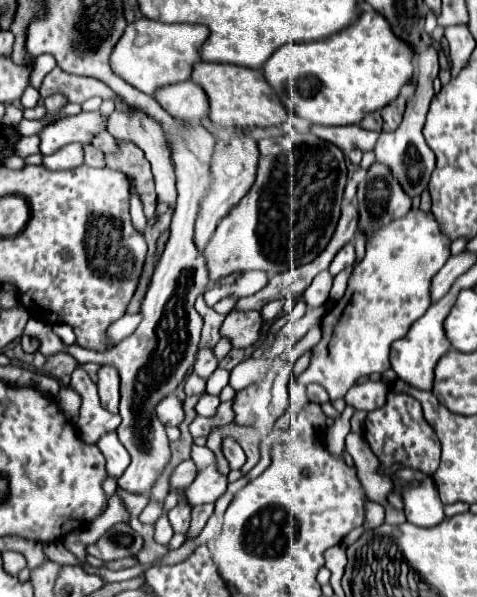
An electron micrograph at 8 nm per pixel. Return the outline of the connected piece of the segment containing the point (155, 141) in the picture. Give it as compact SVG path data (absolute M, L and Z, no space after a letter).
M113 112L109 116L109 126L107 126L109 134L117 140L131 140L133 144L137 144L149 164L151 164L151 170L153 170L153 176L155 176L155 192L157 192L157 202L165 202L169 206L169 210L175 208L175 200L177 200L177 190L175 190L175 174L173 174L173 164L171 164L171 156L169 156L169 150L167 150L167 142L163 140L163 132L159 132L159 124L151 124L151 118L149 116L143 116L141 112L135 112L129 116L129 114L123 114L123 112Z

